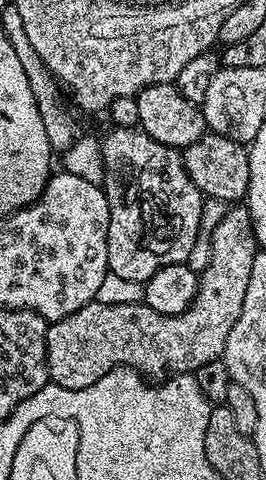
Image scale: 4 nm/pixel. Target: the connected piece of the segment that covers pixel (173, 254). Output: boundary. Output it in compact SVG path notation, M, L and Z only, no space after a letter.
M135 126L110 130L100 144L104 161L102 189L110 204L108 268L127 282L146 283L158 268L187 263L203 220L205 197L190 180L181 151L158 144Z

